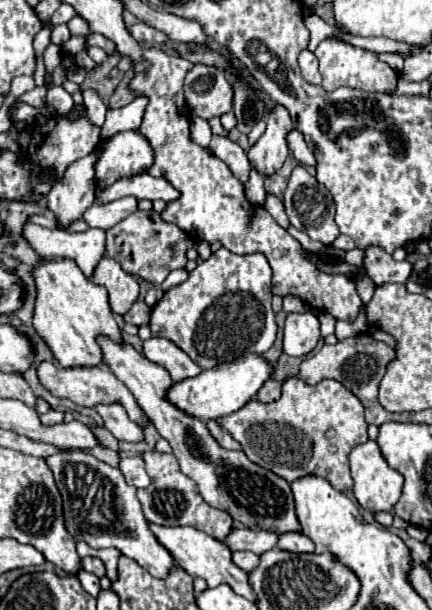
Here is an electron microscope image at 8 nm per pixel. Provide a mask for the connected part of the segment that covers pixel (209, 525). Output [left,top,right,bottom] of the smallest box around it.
[137,450,233,542]

